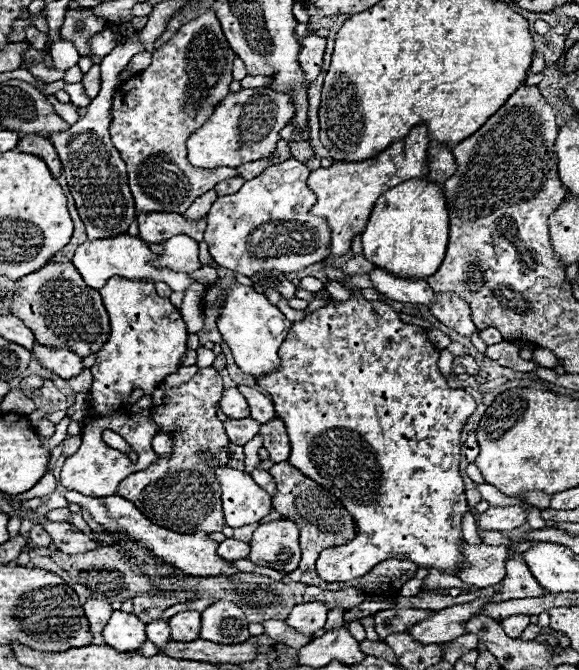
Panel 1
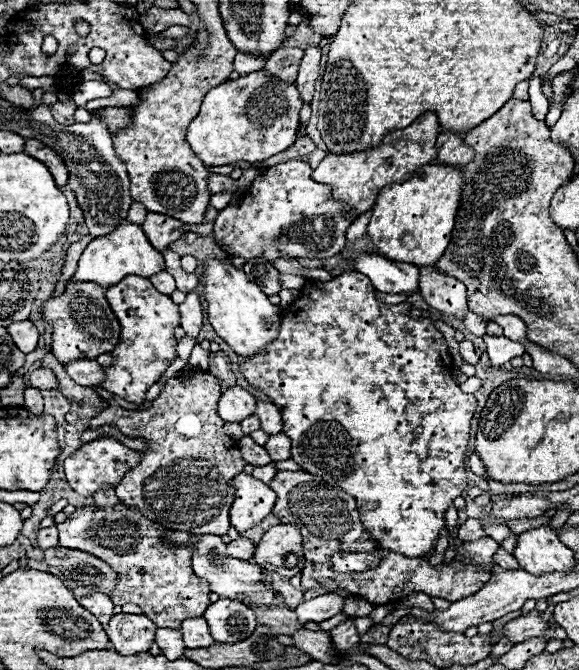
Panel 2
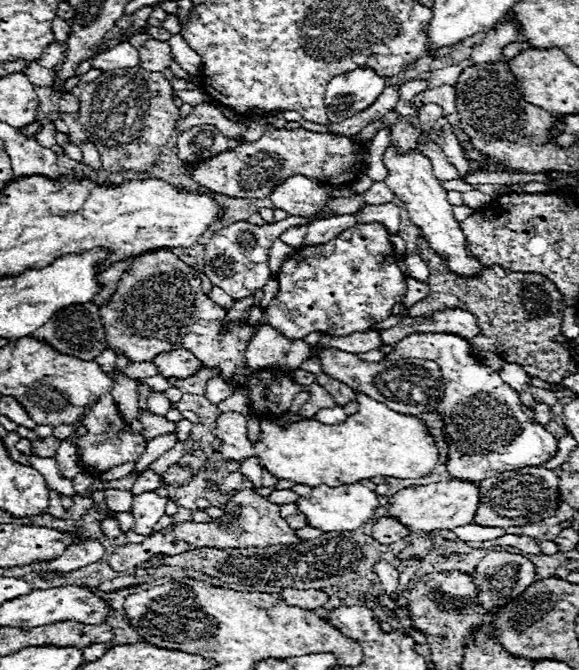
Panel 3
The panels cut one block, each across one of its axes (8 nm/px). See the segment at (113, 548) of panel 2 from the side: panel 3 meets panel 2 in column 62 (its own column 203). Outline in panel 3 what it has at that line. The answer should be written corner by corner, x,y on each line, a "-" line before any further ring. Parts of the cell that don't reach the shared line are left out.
254,488
240,490
232,496
228,496
228,502
224,506
224,516
212,518
210,522
182,522
172,524
160,532
154,532
154,536
148,536
142,544
126,544
118,546
114,554
110,556
108,564
116,572
130,570
152,556
164,554
174,556
182,554
192,548
266,548
270,544
296,544
302,542
296,532
286,524
286,520
280,516
280,504
268,502
266,496
256,494

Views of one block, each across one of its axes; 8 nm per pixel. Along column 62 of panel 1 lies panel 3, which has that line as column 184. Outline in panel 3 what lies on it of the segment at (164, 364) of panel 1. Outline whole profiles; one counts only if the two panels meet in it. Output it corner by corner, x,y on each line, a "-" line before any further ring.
172,464
168,466
168,470
162,474
162,480
174,488
180,488
180,486
186,486
194,476
194,470
192,468
184,468
184,466
178,466
178,464

